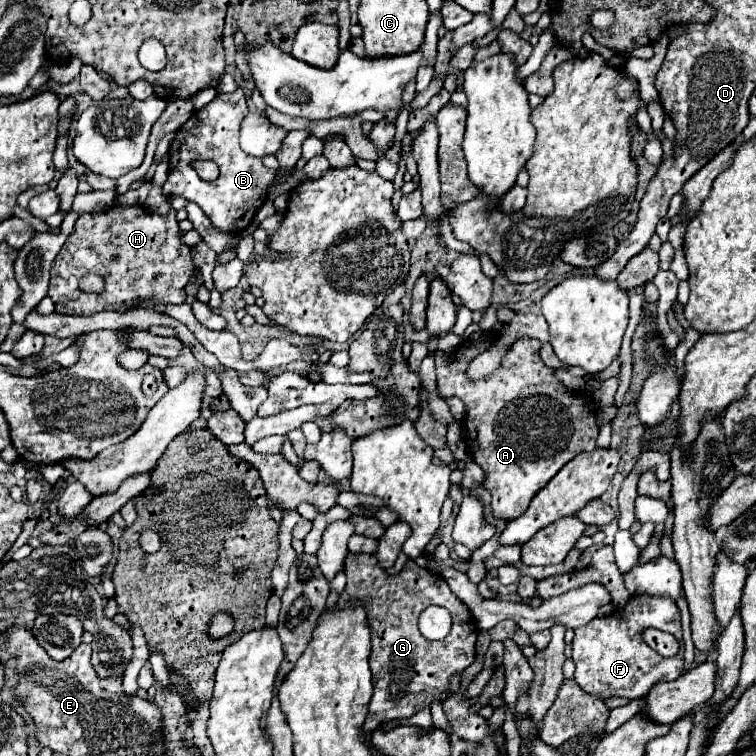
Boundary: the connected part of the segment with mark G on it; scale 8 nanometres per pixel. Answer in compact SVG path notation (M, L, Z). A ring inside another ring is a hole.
M347 554L345 576L347 586L339 596L337 608L345 608L351 602L363 604L371 628L371 672L375 694L363 724L363 732L369 734L389 720L411 718L423 706L431 704L433 698L441 698L443 692L449 694L449 676L465 670L475 660L477 626L473 626L467 606L453 596L447 582L439 574L419 568L413 560L407 560L399 574L387 574L379 568L373 554ZM431 604L447 608L453 616L453 628L441 642L423 638L417 628L419 614Z

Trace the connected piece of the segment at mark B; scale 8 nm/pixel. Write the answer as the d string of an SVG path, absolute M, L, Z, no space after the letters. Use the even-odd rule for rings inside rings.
M241 88L233 94L219 92L207 106L197 110L177 130L171 142L169 178L163 184L163 192L173 192L175 196L193 200L219 232L229 234L239 234L253 222L257 210L267 200L267 186L275 176L275 172L265 168L259 158L245 154L239 146L239 128L247 112L247 98ZM197 160L213 160L219 166L219 178L213 182L201 180L191 166L191 162Z

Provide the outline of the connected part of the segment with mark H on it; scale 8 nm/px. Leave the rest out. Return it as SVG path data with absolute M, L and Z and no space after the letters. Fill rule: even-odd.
M111 206L103 212L81 214L75 222L73 232L69 234L63 250L55 258L51 266L51 286L49 296L55 302L55 310L61 314L79 314L89 316L101 310L117 310L125 312L133 308L139 298L153 298L165 304L183 304L185 302L185 284L193 276L193 262L189 256L189 246L179 242L179 226L175 218L175 210L167 216L159 216L145 206ZM83 274L101 274L105 280L105 290L101 294L87 294L79 288L79 280Z

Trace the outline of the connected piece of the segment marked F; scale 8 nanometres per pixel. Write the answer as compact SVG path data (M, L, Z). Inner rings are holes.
M633 596L627 606L615 608L613 614L605 618L593 618L585 626L575 630L573 638L573 660L575 660L575 682L591 694L599 698L625 696L625 698L641 698L645 696L657 682L675 680L683 672L683 636L681 636L681 616L675 602L667 596ZM645 628L657 628L673 634L679 640L679 652L673 658L665 658L649 648L641 632Z

